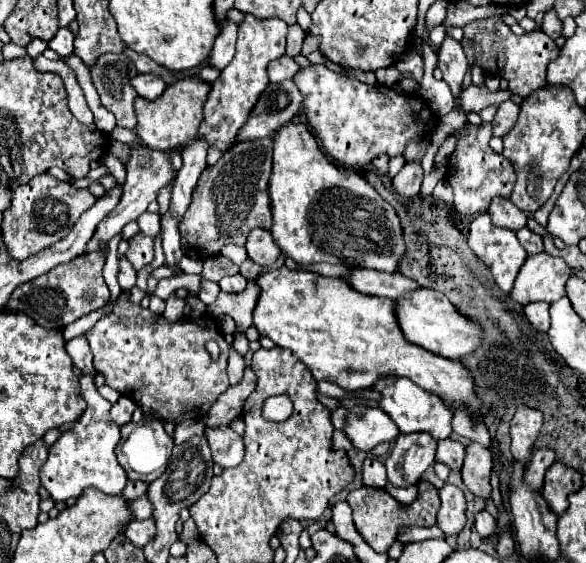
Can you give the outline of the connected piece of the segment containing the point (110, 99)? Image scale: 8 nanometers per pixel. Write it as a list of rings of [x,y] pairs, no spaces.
[[[107,53],[101,55],[95,65],[91,65],[91,79],[101,97],[105,109],[115,113],[117,125],[133,129],[137,125],[135,99],[137,91],[131,87],[131,79],[137,75],[137,69],[129,55]]]

